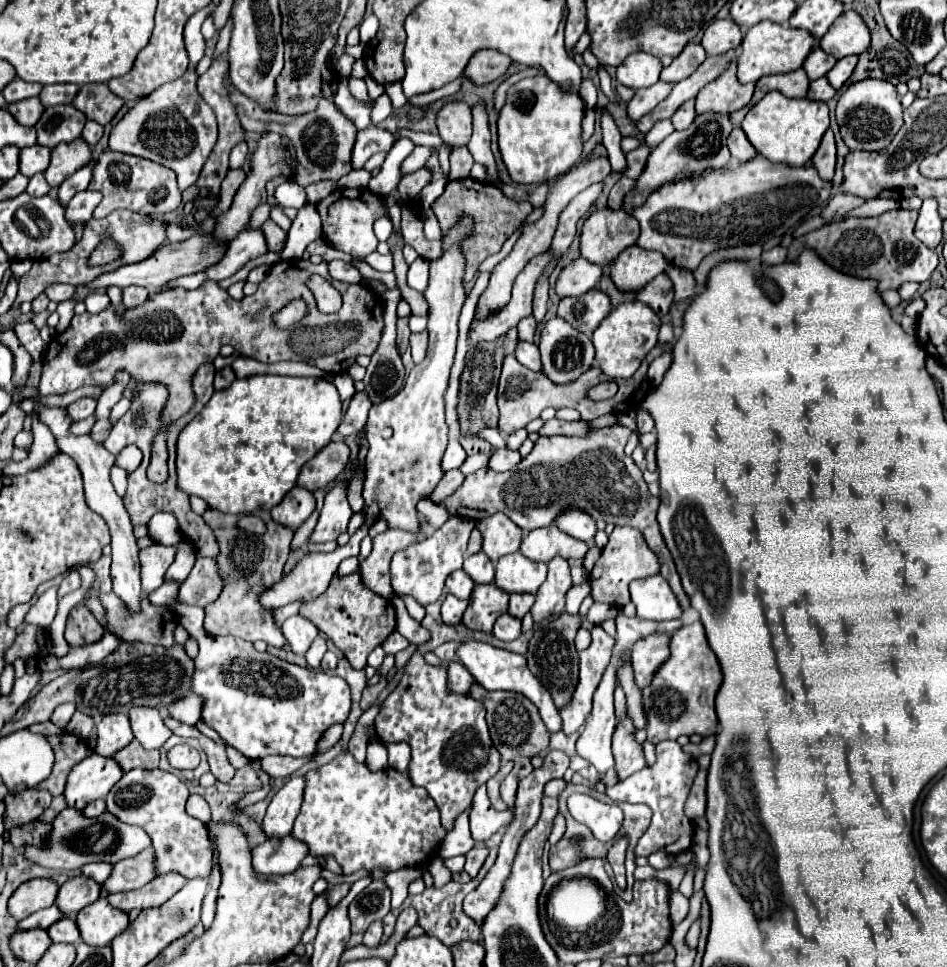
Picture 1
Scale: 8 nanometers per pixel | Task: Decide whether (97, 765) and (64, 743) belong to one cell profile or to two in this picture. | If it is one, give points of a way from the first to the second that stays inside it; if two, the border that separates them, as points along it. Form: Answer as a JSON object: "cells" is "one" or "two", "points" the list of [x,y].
{"cells":"two","points":[[64,795],[67,776],[70,774],[70,771],[75,767],[75,764],[78,764],[92,753]]}

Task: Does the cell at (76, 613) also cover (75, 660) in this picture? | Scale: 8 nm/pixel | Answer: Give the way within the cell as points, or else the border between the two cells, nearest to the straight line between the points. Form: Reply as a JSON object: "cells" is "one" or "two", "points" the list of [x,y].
{"cells":"two","points":[[70,649],[88,646],[89,644],[99,642],[99,640],[103,638],[105,632]]}

